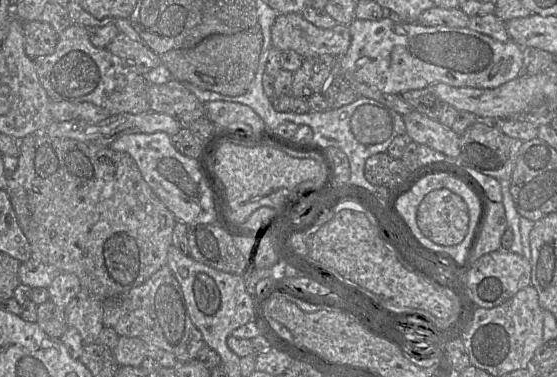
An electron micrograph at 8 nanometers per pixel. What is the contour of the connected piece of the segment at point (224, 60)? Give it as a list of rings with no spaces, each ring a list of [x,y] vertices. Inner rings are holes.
[[[260,26],[234,34],[213,34],[190,49],[174,49],[160,55],[161,63],[171,73],[172,79],[188,82],[201,89],[227,96],[245,94],[255,78],[263,44]]]

